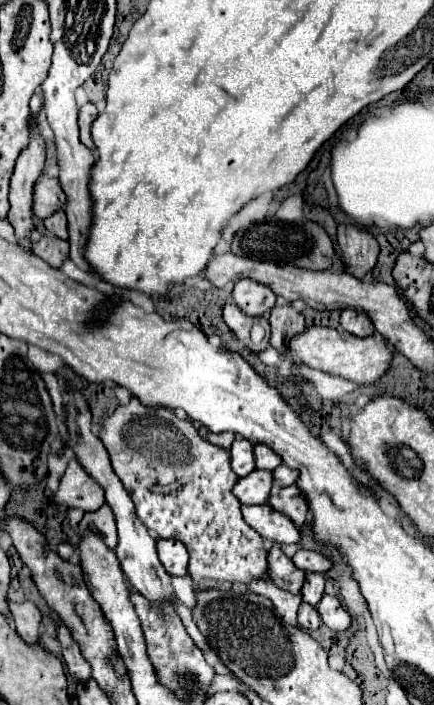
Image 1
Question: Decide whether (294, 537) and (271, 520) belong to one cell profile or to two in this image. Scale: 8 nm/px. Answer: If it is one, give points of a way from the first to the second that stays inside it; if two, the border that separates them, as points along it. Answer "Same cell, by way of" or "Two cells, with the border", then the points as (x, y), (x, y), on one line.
Same cell, by way of (285, 523)

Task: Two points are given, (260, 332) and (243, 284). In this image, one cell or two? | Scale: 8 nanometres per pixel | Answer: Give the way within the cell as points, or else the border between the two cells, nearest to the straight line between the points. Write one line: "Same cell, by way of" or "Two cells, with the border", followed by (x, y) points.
Two cells, with the border (232, 301), (246, 315), (249, 315), (250, 317), (261, 317), (268, 315)

